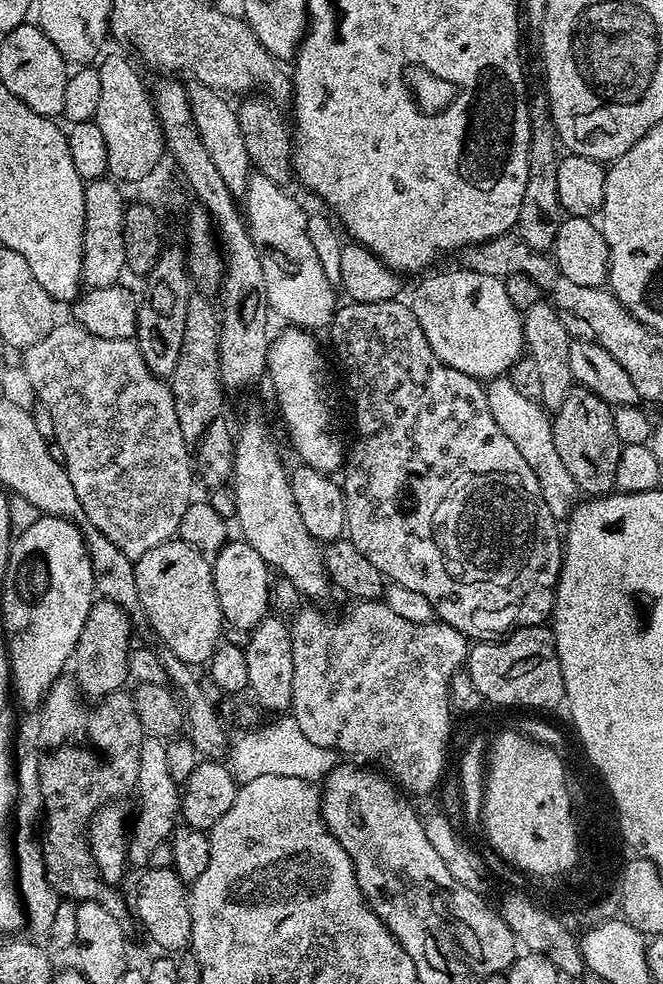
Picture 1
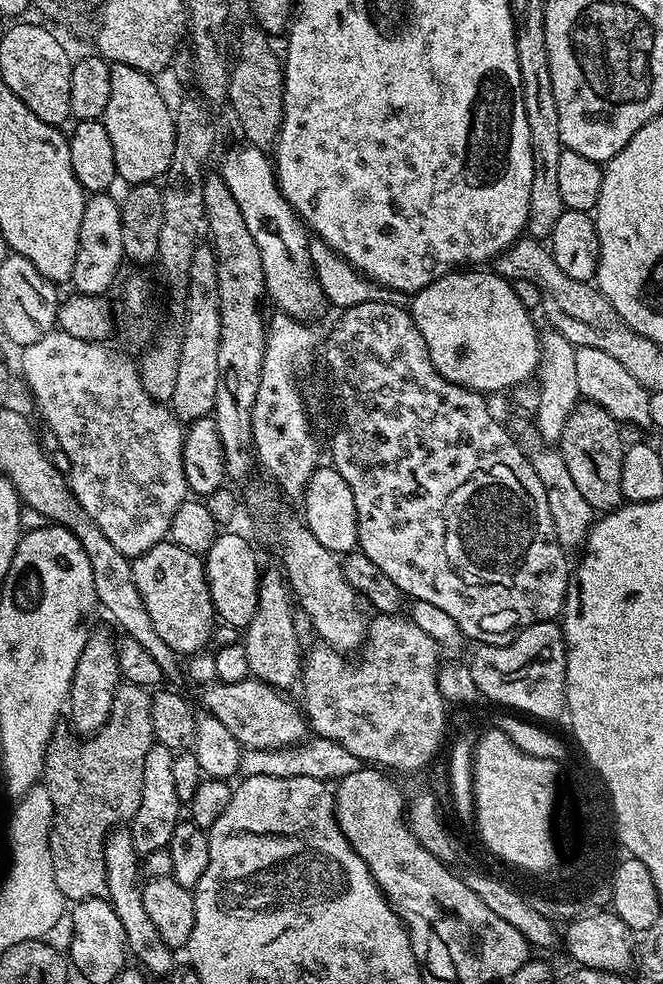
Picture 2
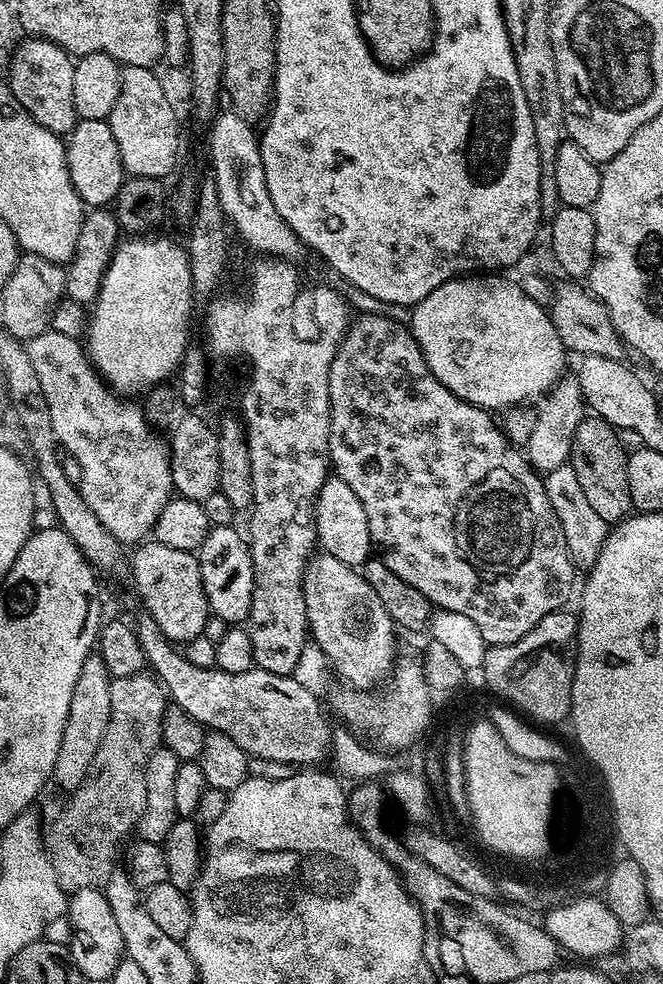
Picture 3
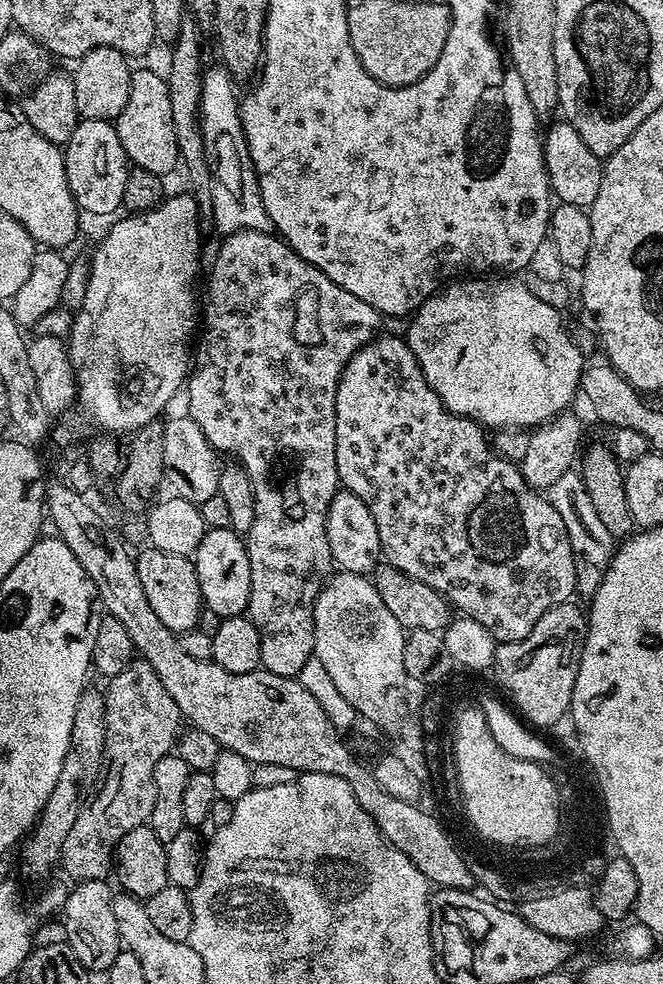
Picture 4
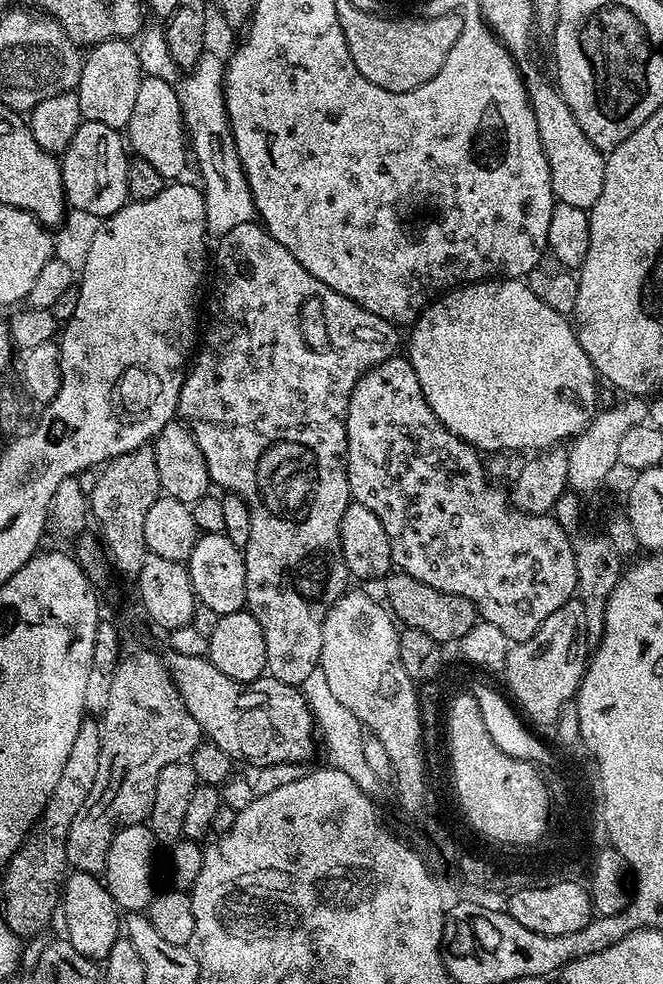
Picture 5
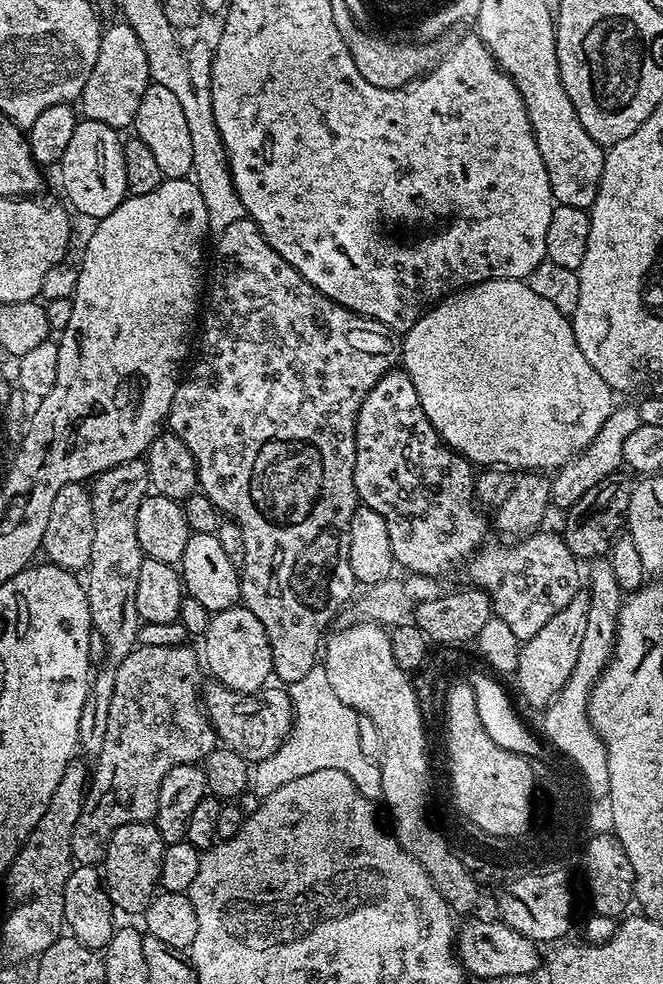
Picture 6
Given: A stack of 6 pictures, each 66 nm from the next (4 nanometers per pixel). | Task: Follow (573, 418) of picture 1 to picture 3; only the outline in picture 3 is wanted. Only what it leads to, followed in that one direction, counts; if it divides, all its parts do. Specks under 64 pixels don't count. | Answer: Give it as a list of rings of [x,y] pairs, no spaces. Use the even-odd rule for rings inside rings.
[[[595,414],[585,415],[584,421],[574,430],[570,457],[574,474],[578,474],[578,483],[581,484],[583,492],[586,493],[590,507],[598,513],[598,518],[602,518],[602,522],[606,522],[609,526],[619,524],[633,511],[630,486],[626,482],[626,462],[628,461],[629,452],[622,446],[622,442],[618,442],[616,433],[617,429],[606,423],[601,416]]]

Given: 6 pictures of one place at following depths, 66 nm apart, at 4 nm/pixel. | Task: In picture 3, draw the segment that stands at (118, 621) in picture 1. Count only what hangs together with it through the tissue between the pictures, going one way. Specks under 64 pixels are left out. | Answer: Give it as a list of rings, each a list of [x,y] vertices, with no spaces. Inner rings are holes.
[[[99,654],[90,655],[86,662],[82,662],[82,674],[78,674],[78,682],[74,682],[74,698],[70,698],[70,714],[66,730],[62,730],[62,746],[58,750],[56,766],[52,771],[54,784],[64,794],[75,792],[84,783],[92,770],[98,746],[102,746],[102,738],[106,738],[106,726],[110,726],[112,681],[113,677]]]

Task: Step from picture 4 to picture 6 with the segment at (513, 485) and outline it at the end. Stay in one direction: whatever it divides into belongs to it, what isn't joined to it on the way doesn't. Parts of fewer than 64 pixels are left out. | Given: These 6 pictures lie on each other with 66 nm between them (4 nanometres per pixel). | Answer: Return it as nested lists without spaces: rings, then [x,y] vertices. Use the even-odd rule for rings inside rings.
[[[387,372],[369,390],[356,419],[356,499],[363,507],[374,510],[374,514],[382,514],[390,534],[390,550],[405,573],[444,578],[459,566],[460,559],[471,548],[483,546],[488,528],[490,532],[490,520],[483,516],[475,500],[476,478],[472,461],[452,451],[434,430],[430,418],[426,418],[426,410],[418,402],[418,390],[414,390],[414,382],[410,382],[407,372]],[[547,530],[535,532],[524,540],[504,547],[508,548],[499,548],[498,545],[492,544],[470,557],[468,576],[475,587],[487,592],[491,598],[495,619],[506,622],[506,626],[510,626],[510,630],[514,630],[514,634],[523,642],[534,638],[534,634],[538,634],[538,630],[542,630],[542,626],[546,626],[546,622],[550,622],[550,618],[554,618],[554,614],[558,614],[558,610],[562,610],[562,606],[570,603],[576,593],[581,591],[582,568],[579,568],[581,565],[578,563],[578,557],[566,546],[563,535],[556,533],[555,536]]]

